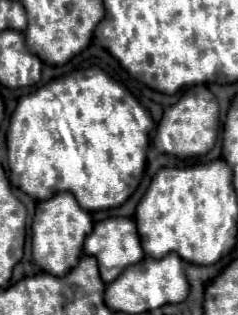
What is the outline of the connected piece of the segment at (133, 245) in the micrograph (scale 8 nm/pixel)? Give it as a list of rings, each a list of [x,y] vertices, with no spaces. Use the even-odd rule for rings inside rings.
[[[109,217],[95,223],[85,241],[83,253],[97,259],[99,273],[105,283],[111,283],[125,267],[139,263],[145,255],[135,221],[127,217]]]

